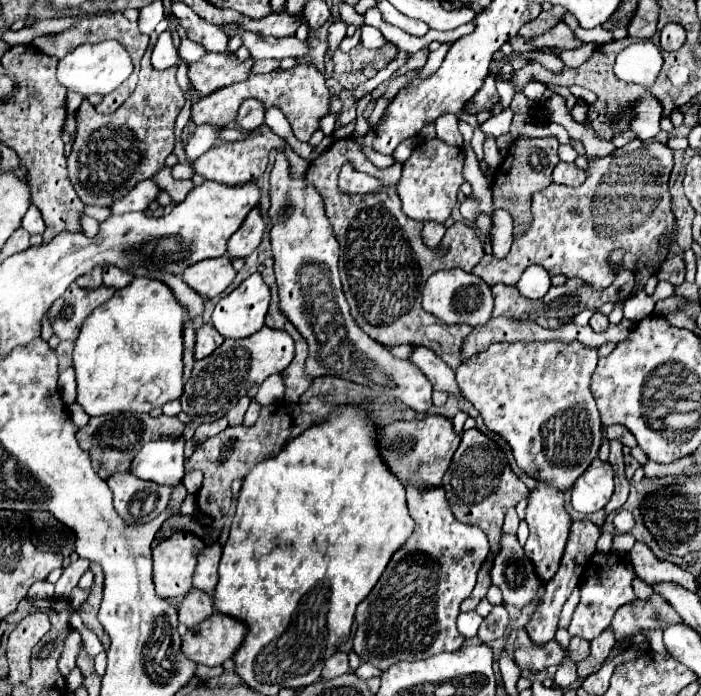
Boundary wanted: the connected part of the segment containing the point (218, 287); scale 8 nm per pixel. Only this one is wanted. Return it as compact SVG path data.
M227 256L201 260L183 272L185 284L189 284L199 296L215 298L231 284L231 260Z

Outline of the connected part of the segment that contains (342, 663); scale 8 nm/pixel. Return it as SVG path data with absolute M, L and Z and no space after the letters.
M335 652L327 662L325 662L325 668L321 672L321 680L333 680L341 674L347 674L349 672L349 666L347 666L347 654L343 652Z

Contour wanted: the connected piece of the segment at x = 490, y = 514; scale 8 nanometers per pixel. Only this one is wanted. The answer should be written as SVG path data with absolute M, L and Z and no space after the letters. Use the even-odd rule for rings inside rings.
M475 428L463 432L461 444L453 456L453 462L443 476L443 488L445 488L447 500L451 504L453 516L463 524L479 526L487 534L487 540L491 544L489 546L491 554L485 558L485 564L481 566L475 588L473 588L471 596L467 600L463 600L463 604L461 604L461 612L469 612L469 610L475 610L475 606L487 596L487 590L491 586L489 570L493 566L493 556L499 550L503 516L509 506L515 506L529 496L529 488L511 472L511 468L505 460L505 454L501 450L497 450L497 446Z

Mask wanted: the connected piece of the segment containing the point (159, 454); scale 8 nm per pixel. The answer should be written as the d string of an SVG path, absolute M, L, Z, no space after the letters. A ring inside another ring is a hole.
M183 438L149 442L135 456L131 464L131 472L141 480L177 486L181 484L181 478L185 474L183 446L185 446Z

